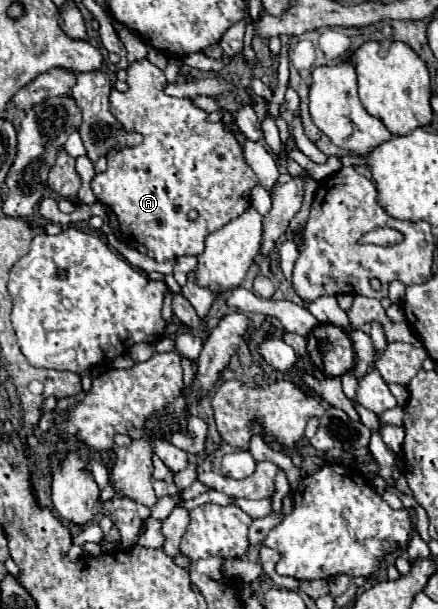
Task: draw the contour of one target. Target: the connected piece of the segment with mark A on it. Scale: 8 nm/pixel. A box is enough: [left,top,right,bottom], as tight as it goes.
[92,59,260,263]

